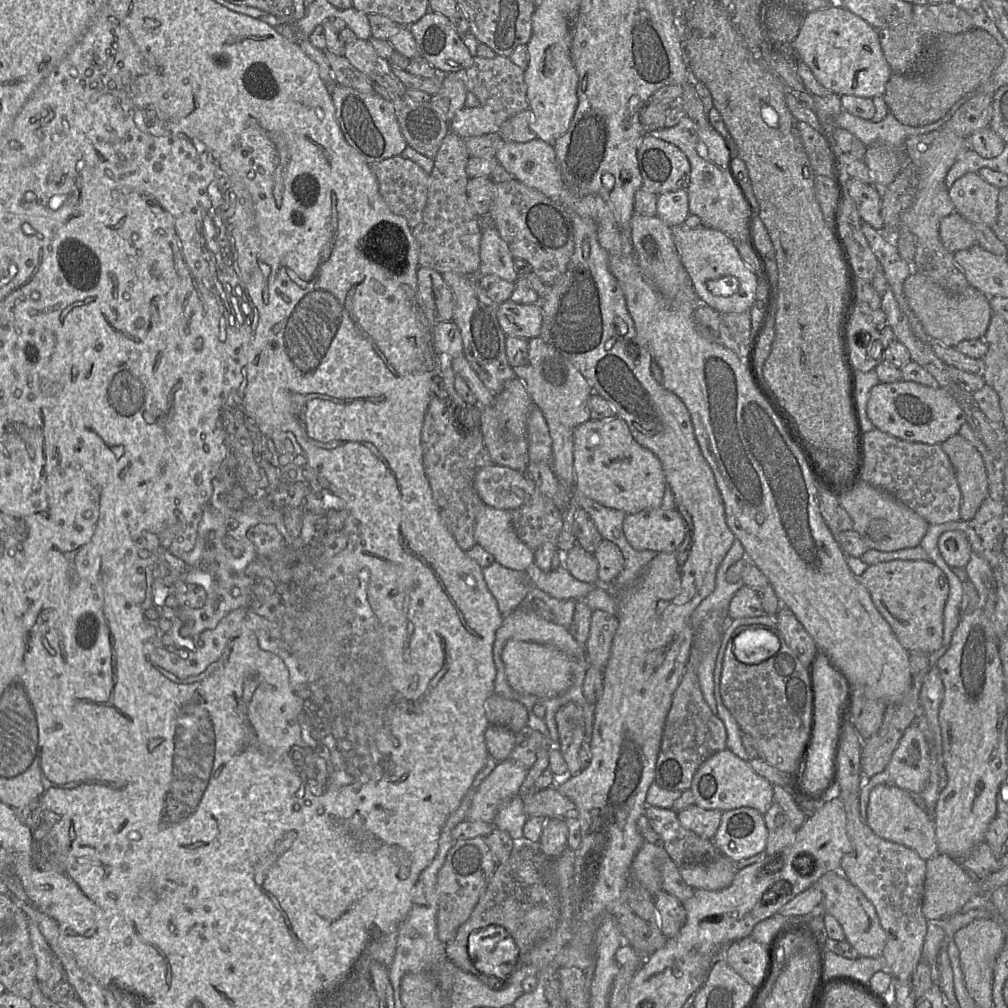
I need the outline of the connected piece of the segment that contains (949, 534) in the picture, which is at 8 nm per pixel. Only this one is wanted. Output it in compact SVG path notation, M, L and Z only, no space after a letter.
M959 530L943 532L937 544L948 566L965 567L973 553L967 536Z

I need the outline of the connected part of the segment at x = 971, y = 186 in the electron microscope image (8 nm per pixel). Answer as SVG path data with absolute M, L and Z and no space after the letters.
M978 172L967 173L948 189L956 213L971 223L994 226L998 217L999 189L983 180Z

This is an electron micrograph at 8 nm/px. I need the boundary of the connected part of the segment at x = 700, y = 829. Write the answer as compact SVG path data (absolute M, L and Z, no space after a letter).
M693 804L677 813L680 823L699 836L712 839L720 825L720 810L704 809Z

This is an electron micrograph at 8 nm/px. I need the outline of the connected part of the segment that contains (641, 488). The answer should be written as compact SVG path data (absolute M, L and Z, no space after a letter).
M615 416L611 419L601 420L588 420L578 425L573 431L574 447L573 447L573 469L574 469L574 489L586 497L600 503L601 505L613 508L616 510L622 510L626 514L633 514L640 512L644 509L659 508L662 504L663 495L666 489L666 481L663 472L663 468L660 460L649 449L641 446L632 436L628 425L624 420Z

